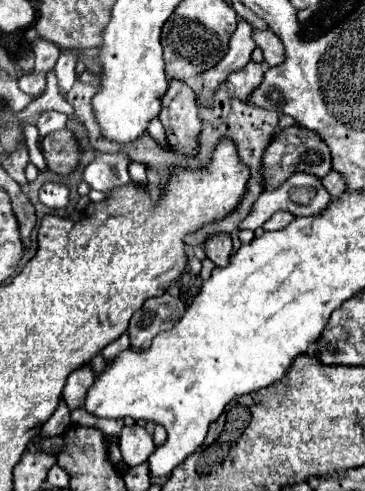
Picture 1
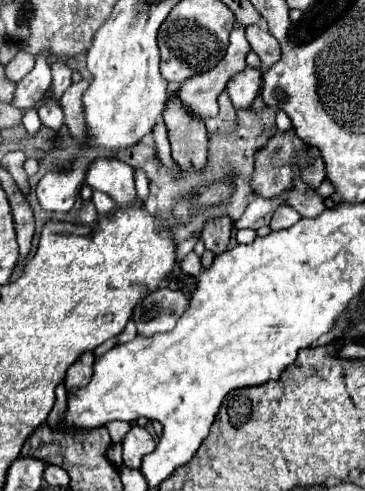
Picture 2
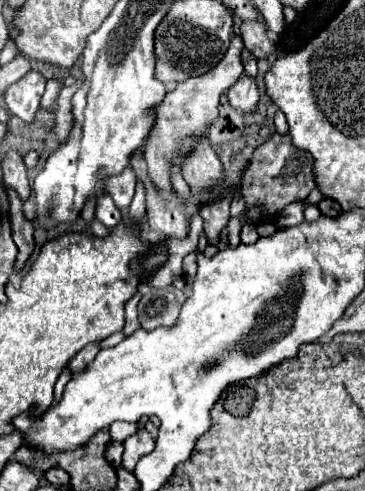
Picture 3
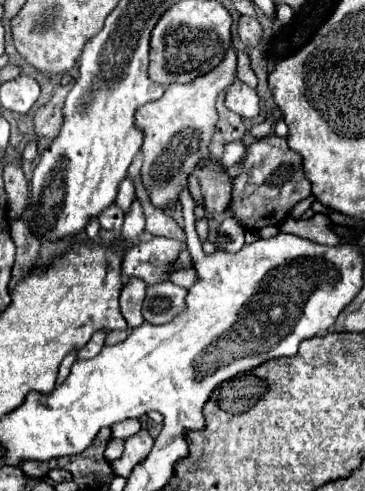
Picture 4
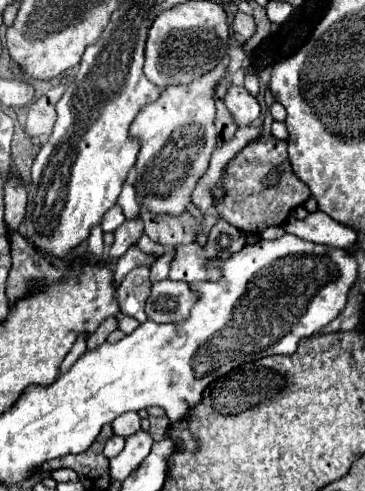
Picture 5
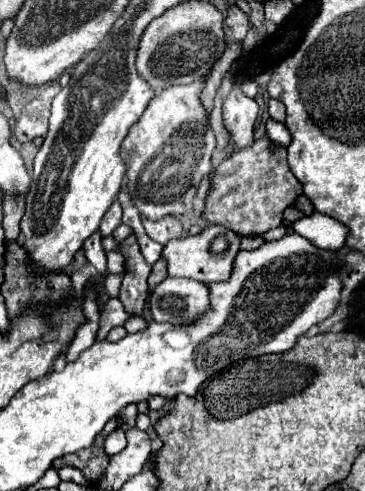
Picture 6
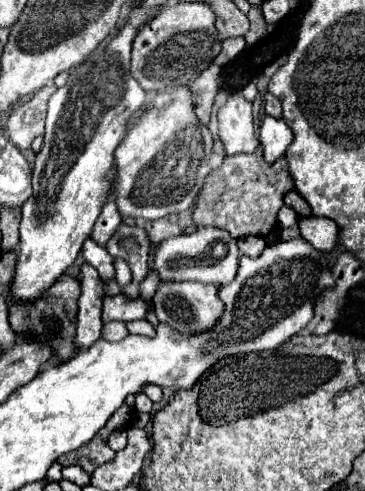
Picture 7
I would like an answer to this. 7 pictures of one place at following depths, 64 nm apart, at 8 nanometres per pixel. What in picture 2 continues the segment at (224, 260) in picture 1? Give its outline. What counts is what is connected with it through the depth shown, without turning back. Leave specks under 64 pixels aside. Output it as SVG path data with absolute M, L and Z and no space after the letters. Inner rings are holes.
M230 216L210 218L202 228L202 242L206 244L208 250L212 250L214 254L220 254L220 252L224 252L228 248L230 228L232 228Z

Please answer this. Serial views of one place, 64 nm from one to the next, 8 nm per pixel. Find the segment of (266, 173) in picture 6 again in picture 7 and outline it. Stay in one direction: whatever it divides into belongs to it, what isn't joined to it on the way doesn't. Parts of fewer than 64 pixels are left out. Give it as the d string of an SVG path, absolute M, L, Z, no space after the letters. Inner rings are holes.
M262 148L252 154L226 156L222 166L208 174L204 186L200 188L198 202L192 212L192 220L198 228L216 226L226 230L232 238L242 236L266 236L278 224L278 210L284 204L282 198L294 182L288 174L288 164L280 158L276 164L266 164L262 158Z

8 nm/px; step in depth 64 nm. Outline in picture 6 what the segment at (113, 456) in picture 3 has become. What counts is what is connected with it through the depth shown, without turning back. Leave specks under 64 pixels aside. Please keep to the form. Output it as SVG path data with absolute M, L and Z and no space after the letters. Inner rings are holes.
M116 428L116 430L106 438L106 444L104 444L106 454L110 454L110 456L118 454L124 446L126 446L126 436L124 436L124 432L120 432L120 428Z

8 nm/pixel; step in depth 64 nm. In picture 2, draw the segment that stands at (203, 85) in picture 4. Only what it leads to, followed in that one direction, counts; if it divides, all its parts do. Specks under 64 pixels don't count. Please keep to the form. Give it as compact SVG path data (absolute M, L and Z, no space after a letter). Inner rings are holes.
M234 28L232 34L230 34L230 46L228 46L228 50L226 50L226 56L224 56L212 70L208 70L208 72L204 72L204 74L198 74L198 76L192 76L192 78L188 78L188 80L182 82L182 86L176 90L176 96L180 98L180 102L182 102L184 106L190 108L190 114L192 114L194 118L204 120L204 118L208 118L208 116L216 116L216 114L218 114L218 96L220 96L220 92L226 88L228 80L230 80L234 74L238 74L238 72L242 72L242 70L246 68L244 58L246 58L248 52L250 52L250 44L248 44L248 40L246 40L246 36L244 36L244 28Z

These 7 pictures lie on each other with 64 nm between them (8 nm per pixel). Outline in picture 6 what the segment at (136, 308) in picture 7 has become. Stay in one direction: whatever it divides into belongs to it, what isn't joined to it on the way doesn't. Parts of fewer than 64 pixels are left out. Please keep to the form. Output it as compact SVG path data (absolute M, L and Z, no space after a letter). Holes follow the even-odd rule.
M108 298L104 302L102 314L100 314L100 330L98 330L98 338L96 340L104 340L106 334L110 332L110 328L114 326L122 326L128 318L132 318L134 314L128 312L122 302L118 298Z

